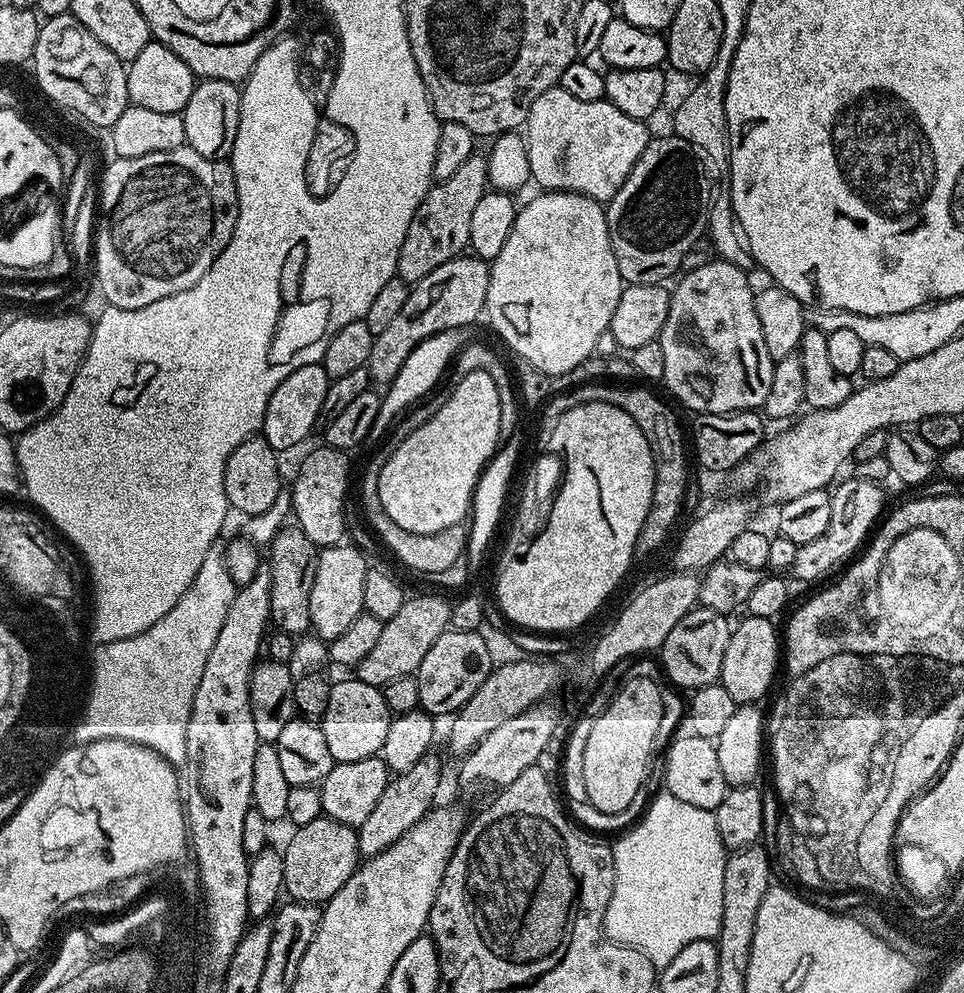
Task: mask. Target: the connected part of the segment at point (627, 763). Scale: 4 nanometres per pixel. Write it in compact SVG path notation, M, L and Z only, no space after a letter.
M636 676L617 687L608 709L593 719L590 735L586 738L586 754L582 754L582 774L586 778L587 801L605 814L626 810L638 788L648 779L648 763L652 760L652 739L660 732L660 688L648 676Z

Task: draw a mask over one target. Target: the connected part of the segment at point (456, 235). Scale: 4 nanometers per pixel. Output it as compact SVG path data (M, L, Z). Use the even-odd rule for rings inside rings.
M480 154L466 158L462 167L455 174L450 174L450 178L433 183L410 222L410 230L406 230L406 242L402 242L396 267L399 279L409 286L416 284L426 278L430 270L438 270L438 266L450 262L468 248L470 214L474 214L478 198L484 196L488 187L488 162Z

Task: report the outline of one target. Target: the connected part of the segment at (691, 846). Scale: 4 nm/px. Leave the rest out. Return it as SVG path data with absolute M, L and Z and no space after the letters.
M667 790L651 797L642 815L614 844L614 890L604 915L604 934L616 944L638 950L650 958L657 970L663 970L690 942L715 941L722 926L723 870L726 849L718 834L715 812L690 806L674 798Z

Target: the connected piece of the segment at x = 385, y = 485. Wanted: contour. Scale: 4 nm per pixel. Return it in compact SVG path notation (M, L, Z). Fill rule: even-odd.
M474 370L463 373L459 379L456 385L451 385L449 397L442 408L390 454L382 468L381 477L378 478L378 498L382 498L386 514L390 514L390 518L399 528L410 530L410 534L444 534L450 526L461 523L469 515L476 481L485 465L496 454L502 440L502 406L498 402L498 386L494 378L490 378L488 372Z

